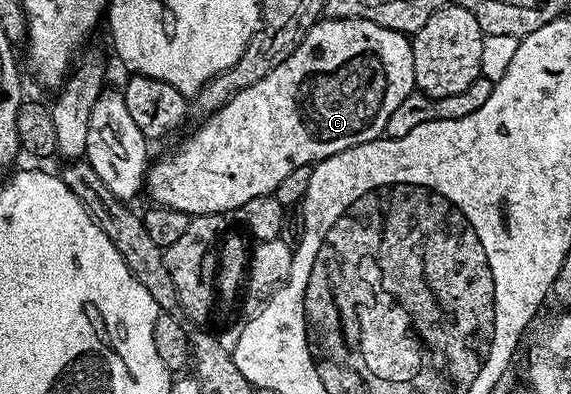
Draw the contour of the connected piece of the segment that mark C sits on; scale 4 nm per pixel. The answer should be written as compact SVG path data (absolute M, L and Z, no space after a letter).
M356 17L320 19L301 39L297 48L280 65L273 67L273 71L269 71L269 75L265 75L265 79L257 79L257 83L234 93L217 112L210 114L204 120L207 122L176 153L171 153L168 157L161 158L160 161L152 160L145 174L145 193L152 197L152 202L155 205L164 205L166 209L185 211L192 217L200 217L210 213L230 214L232 211L239 209L241 203L249 203L249 199L274 194L277 183L281 183L281 179L285 179L285 175L289 175L289 171L293 171L293 167L318 163L326 157L337 155L341 151L353 148L355 145L360 145L366 141L380 140L387 128L389 115L393 115L393 111L397 111L398 105L407 97L410 97L414 89L413 51L411 50L411 41L408 34L398 33L392 29L381 27L372 21L357 19Z

